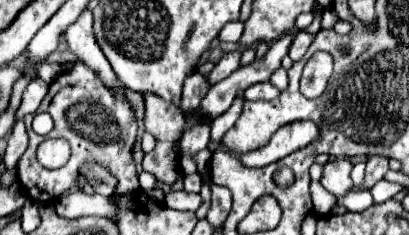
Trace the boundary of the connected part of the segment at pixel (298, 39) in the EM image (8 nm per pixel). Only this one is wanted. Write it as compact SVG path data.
M298 32L296 36L294 36L294 40L292 40L292 44L290 44L290 52L288 52L288 56L296 62L296 60L300 60L304 54L306 54L306 50L308 50L308 46L312 44L312 40L314 40L314 36L312 34L306 34L306 32Z

